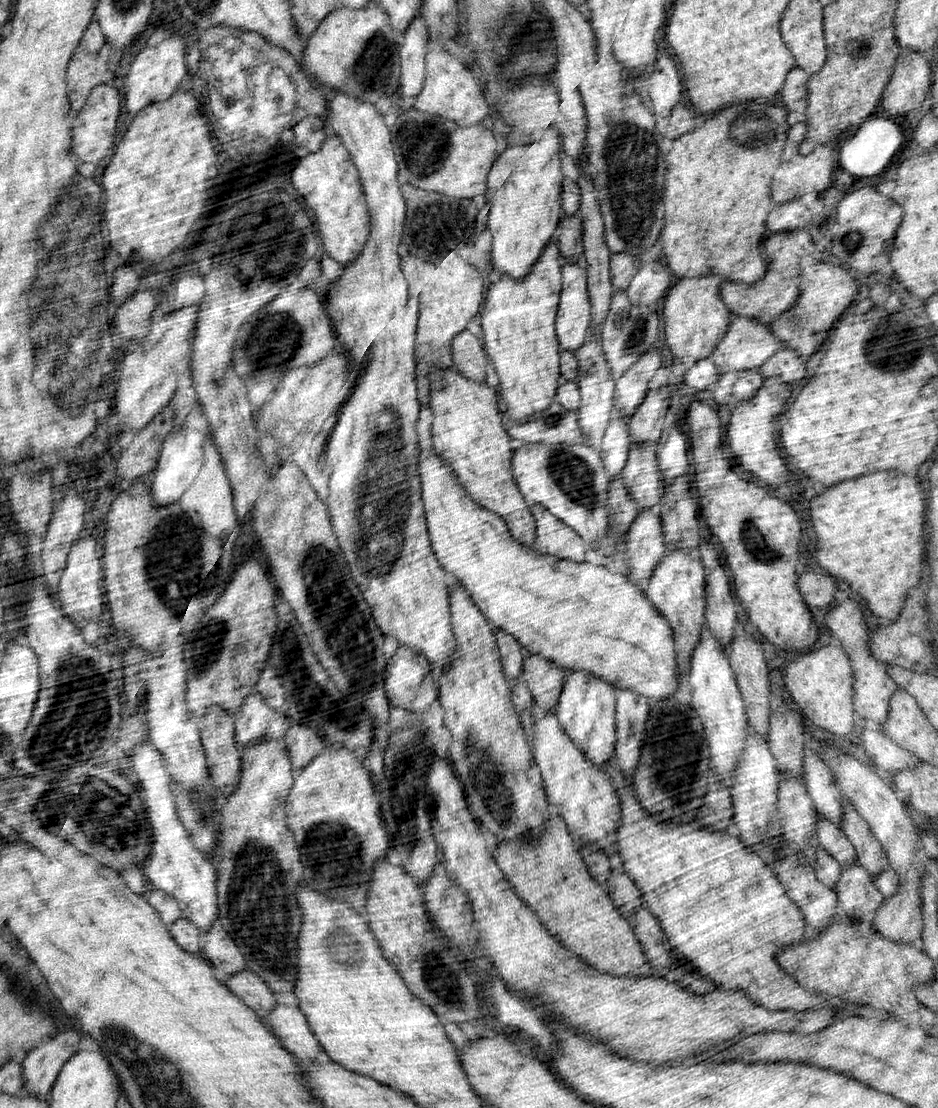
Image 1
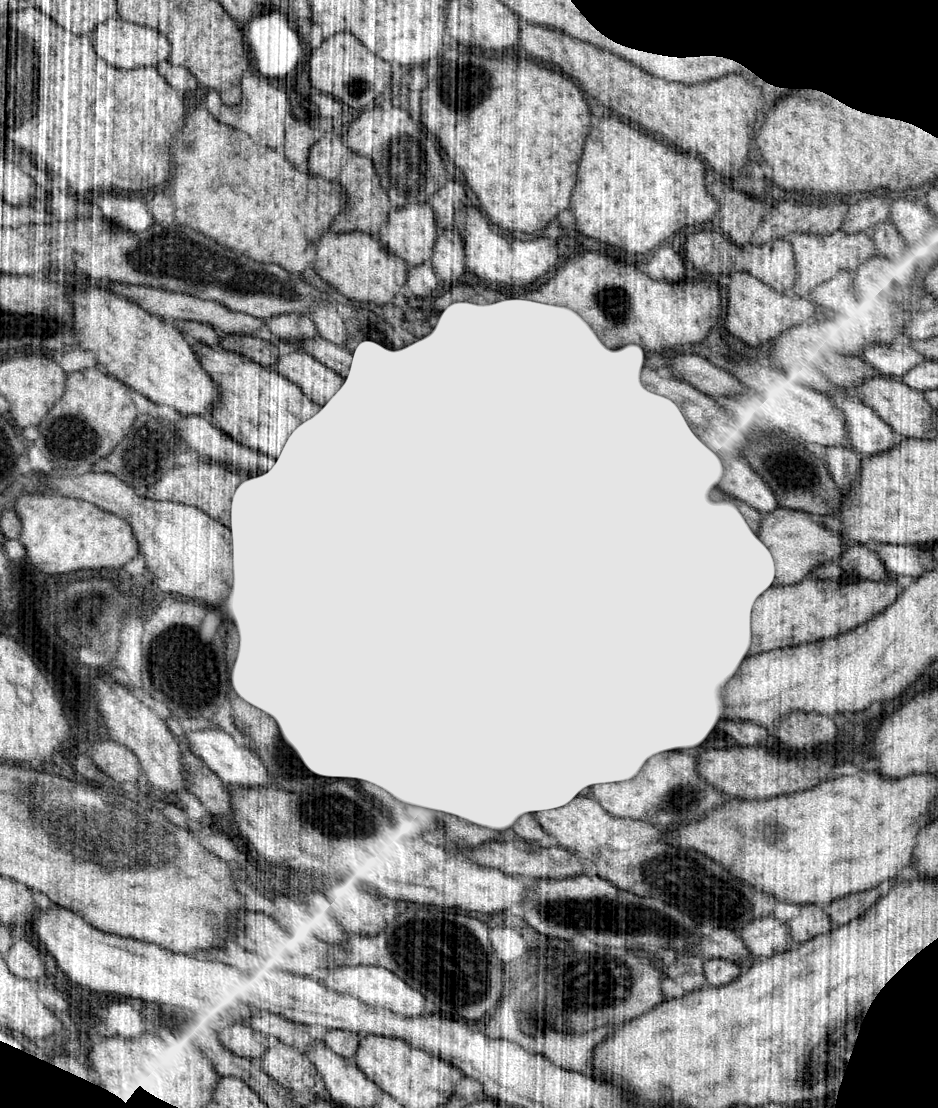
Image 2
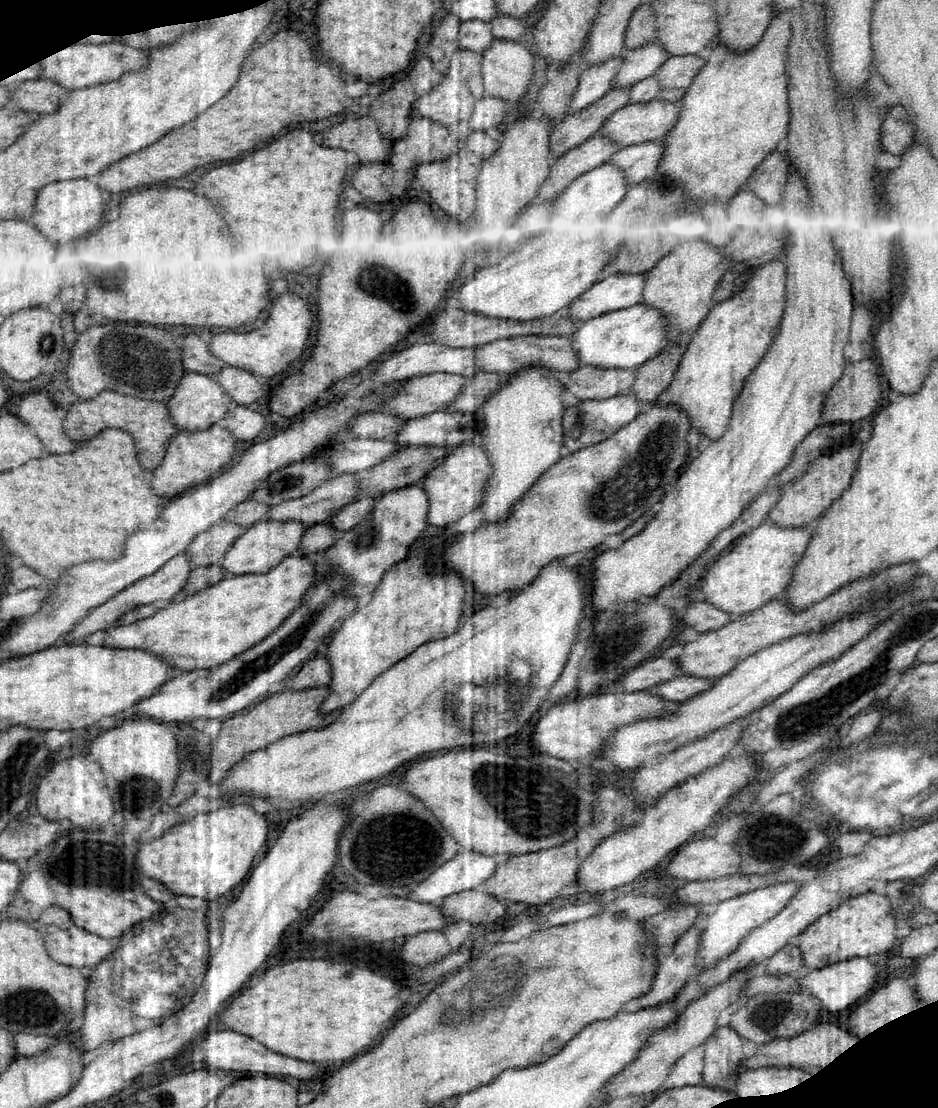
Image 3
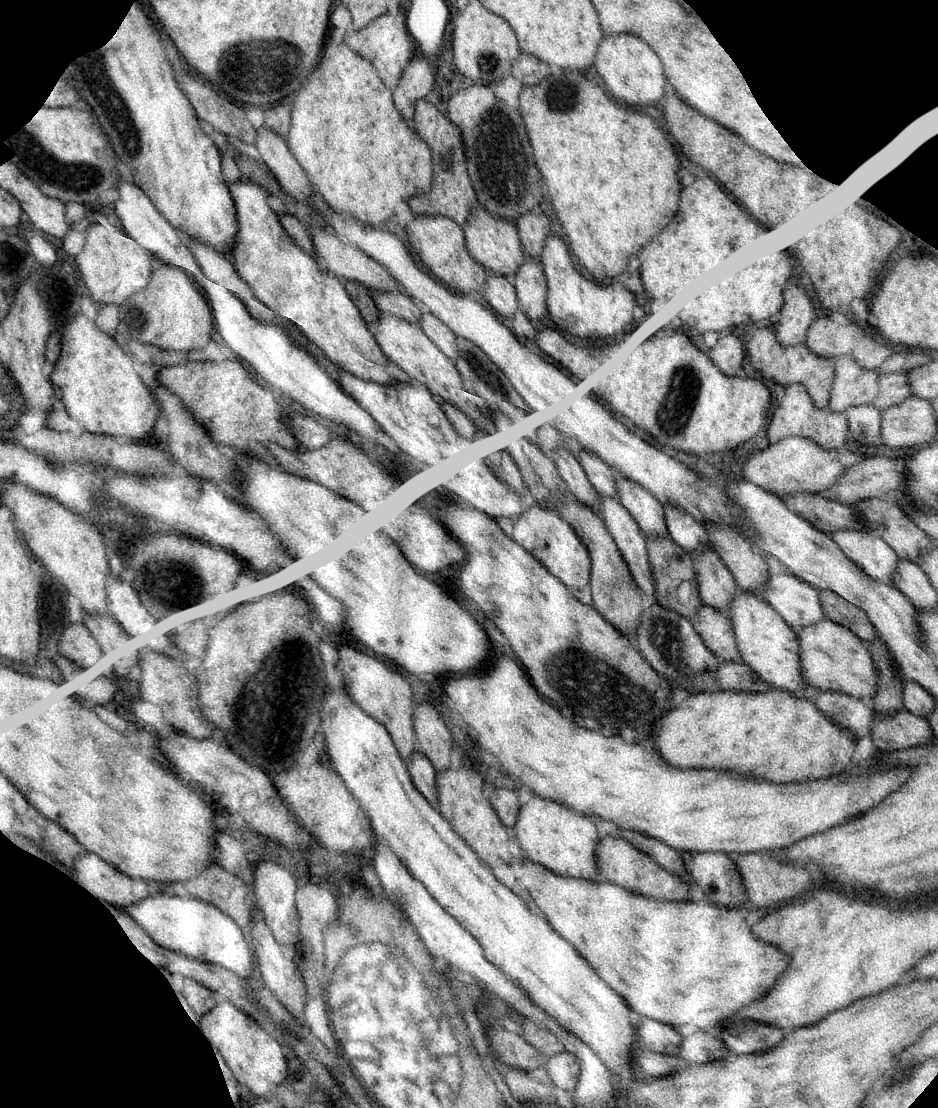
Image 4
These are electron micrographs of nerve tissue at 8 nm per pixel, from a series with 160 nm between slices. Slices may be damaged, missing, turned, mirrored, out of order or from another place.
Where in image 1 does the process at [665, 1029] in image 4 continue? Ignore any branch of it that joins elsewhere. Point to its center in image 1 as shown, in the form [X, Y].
[223, 952]

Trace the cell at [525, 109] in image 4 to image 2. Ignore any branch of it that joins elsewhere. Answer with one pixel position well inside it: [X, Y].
[518, 129]

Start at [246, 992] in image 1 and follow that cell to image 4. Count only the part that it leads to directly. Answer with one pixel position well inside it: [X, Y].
[703, 1046]

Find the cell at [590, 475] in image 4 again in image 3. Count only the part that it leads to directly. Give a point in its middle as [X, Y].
[379, 424]

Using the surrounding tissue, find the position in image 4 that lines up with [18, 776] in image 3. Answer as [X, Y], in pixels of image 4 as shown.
[92, 186]

